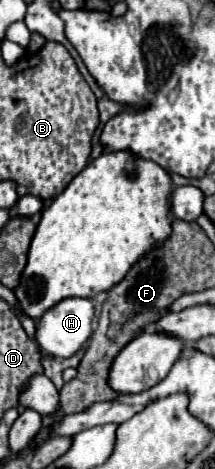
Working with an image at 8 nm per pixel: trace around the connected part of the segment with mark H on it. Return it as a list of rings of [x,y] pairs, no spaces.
[[[84,297],[64,299],[58,305],[54,305],[50,311],[46,311],[42,315],[42,319],[38,319],[36,343],[40,345],[44,355],[52,355],[52,357],[60,357],[60,359],[72,357],[92,335],[92,319],[94,319],[92,299],[84,299]]]

